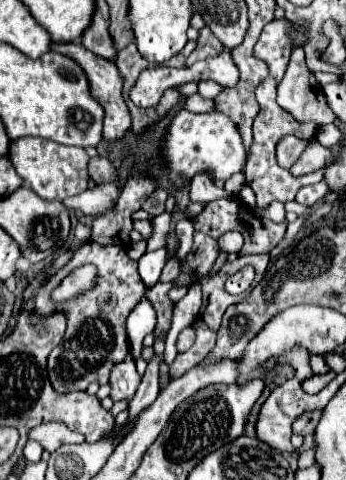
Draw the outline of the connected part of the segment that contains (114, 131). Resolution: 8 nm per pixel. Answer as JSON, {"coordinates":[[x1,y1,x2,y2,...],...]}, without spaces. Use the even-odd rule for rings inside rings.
{"coordinates":[[52,43,52,51,58,51,62,55,68,55,72,57,74,61,80,61,80,67,88,73,88,79,90,79,90,89,92,89,92,95,100,101,100,105,104,107,106,115,104,115,104,139,106,141,118,141,122,139,130,125,132,125,132,117,130,117,130,111,126,107,126,101,122,97,122,77,120,77,120,71,116,69,116,65,112,61,106,61,102,57,96,57,94,53,90,53,88,49,84,49,82,45,78,43]]}

